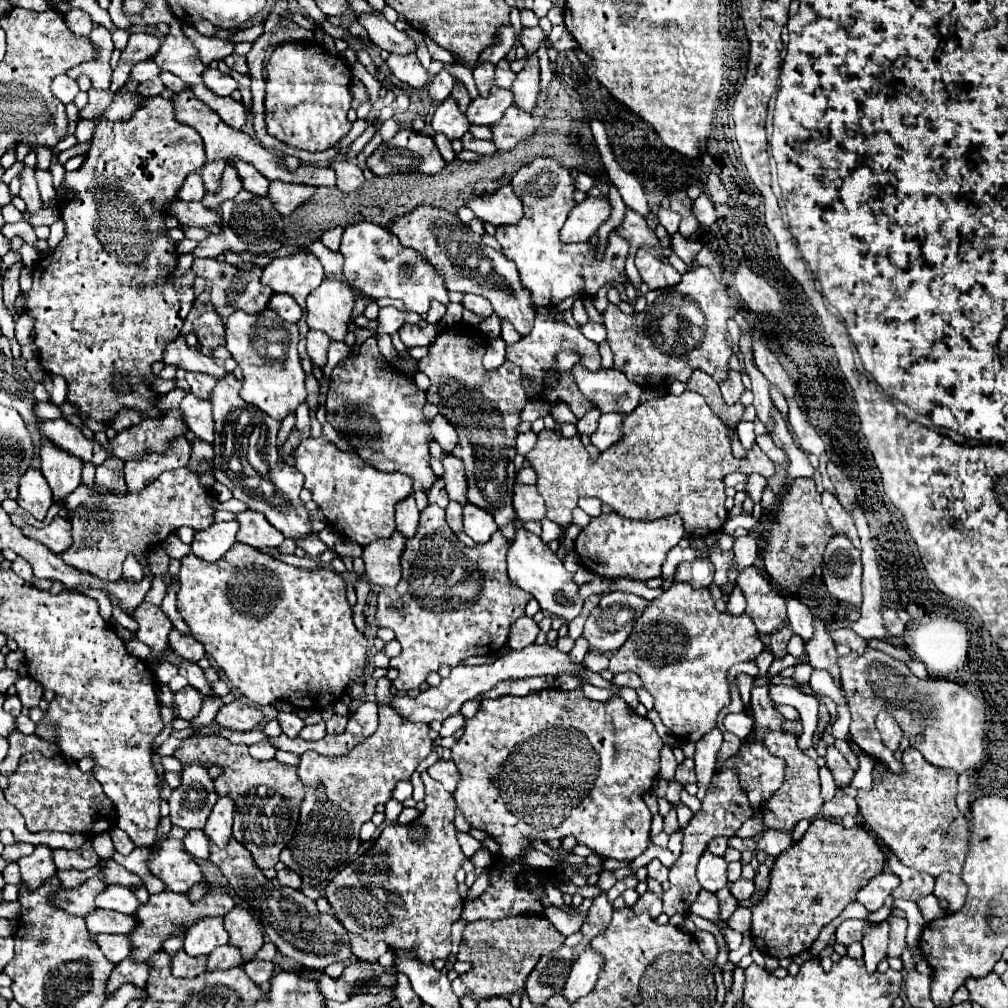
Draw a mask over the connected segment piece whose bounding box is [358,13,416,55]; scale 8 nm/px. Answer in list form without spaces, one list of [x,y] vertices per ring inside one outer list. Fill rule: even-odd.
[[[360,15],[360,25],[368,31],[372,43],[376,43],[380,49],[396,55],[408,55],[416,53],[416,41],[408,37],[404,31],[398,31],[392,23],[384,19],[384,15]]]

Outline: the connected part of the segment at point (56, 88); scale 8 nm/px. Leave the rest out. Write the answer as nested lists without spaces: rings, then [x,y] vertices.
[[[58,75],[58,77],[54,77],[54,81],[52,81],[52,93],[54,93],[62,103],[74,101],[74,97],[76,97],[78,91],[80,91],[80,89],[78,89],[76,79],[72,79],[72,77],[68,77],[68,75]]]

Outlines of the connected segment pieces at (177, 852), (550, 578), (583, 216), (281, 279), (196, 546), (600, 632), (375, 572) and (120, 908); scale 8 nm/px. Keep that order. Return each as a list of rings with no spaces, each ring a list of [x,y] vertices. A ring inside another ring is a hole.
[[[180,839],[162,841],[160,849],[150,855],[148,867],[174,893],[186,893],[194,883],[202,881],[200,867],[194,857],[184,851]]]
[[[516,521],[516,527],[518,527],[516,539],[512,541],[510,551],[508,551],[508,577],[510,577],[510,581],[514,585],[518,585],[520,589],[532,593],[534,599],[540,603],[542,611],[570,623],[574,617],[580,615],[582,605],[584,605],[584,599],[580,599],[580,595],[578,595],[578,585],[574,583],[574,575],[564,569],[558,555],[552,553],[548,549],[548,545],[542,543],[542,539],[538,535],[526,531],[520,521]]]
[[[586,197],[582,203],[574,207],[574,211],[568,215],[560,239],[562,243],[582,243],[588,241],[598,227],[610,217],[610,201],[608,197]]]
[[[304,249],[304,253],[278,257],[268,267],[264,267],[262,283],[274,293],[286,293],[296,299],[296,303],[306,309],[306,297],[322,283],[324,271],[320,261]]]
[[[236,521],[214,523],[208,529],[194,533],[190,549],[196,557],[214,563],[222,559],[222,555],[236,543],[236,533],[238,533]]]
[[[606,593],[600,599],[600,605],[592,609],[584,625],[582,635],[590,641],[590,649],[608,653],[622,647],[638,621],[638,615],[642,615],[648,605],[648,599],[632,593]]]
[[[394,533],[390,539],[378,539],[364,547],[364,565],[366,579],[372,585],[394,587],[400,581],[400,555],[404,551],[406,537],[402,533]]]
[[[106,885],[102,895],[98,895],[98,899],[96,899],[96,907],[132,915],[140,907],[140,901],[134,897],[134,893],[128,887]]]

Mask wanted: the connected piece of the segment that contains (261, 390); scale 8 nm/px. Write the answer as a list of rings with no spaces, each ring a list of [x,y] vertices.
[[[264,309],[258,315],[236,311],[226,319],[226,349],[244,373],[240,397],[276,421],[282,421],[306,401],[306,373],[302,371],[296,345],[298,327],[286,323],[270,309]]]

